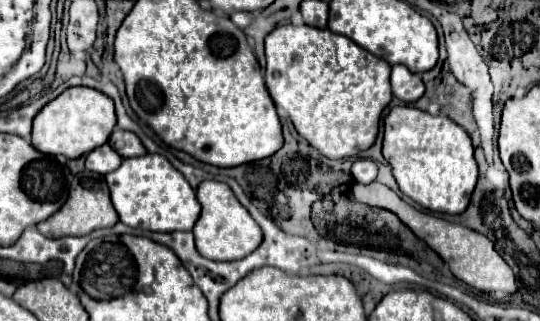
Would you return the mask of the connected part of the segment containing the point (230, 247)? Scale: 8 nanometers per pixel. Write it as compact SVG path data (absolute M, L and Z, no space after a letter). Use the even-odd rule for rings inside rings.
M202 181L196 189L198 203L202 205L202 213L192 229L196 237L196 247L200 255L206 255L206 259L214 261L230 261L230 259L242 259L262 243L262 231L258 223L250 217L250 213L238 203L232 189L226 183L220 181Z

